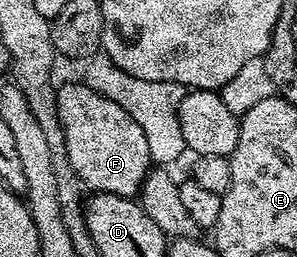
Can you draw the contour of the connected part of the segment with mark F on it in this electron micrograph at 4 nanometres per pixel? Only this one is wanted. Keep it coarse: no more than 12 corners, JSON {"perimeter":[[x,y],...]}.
{"perimeter":[[85,83],[56,90],[66,155],[92,193],[135,198],[142,128]]}

